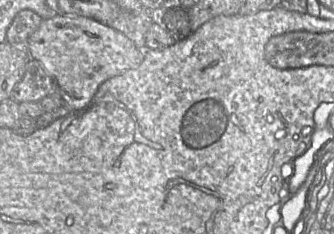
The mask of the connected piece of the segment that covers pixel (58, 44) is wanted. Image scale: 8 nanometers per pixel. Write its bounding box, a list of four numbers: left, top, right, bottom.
[28,16,144,111]

